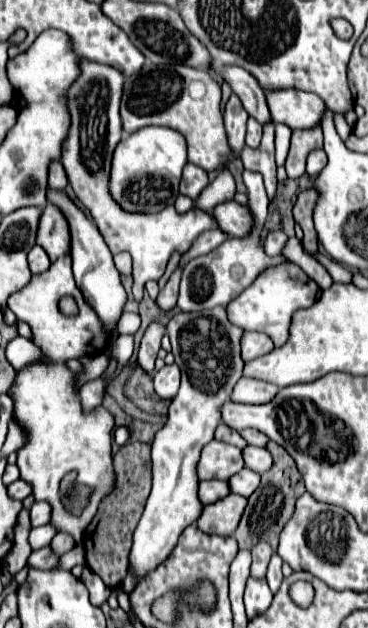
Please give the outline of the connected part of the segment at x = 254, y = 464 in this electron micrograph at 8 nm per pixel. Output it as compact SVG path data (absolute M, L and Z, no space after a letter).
M245 447L241 453L245 467L255 473L265 473L271 467L271 455L265 447Z

